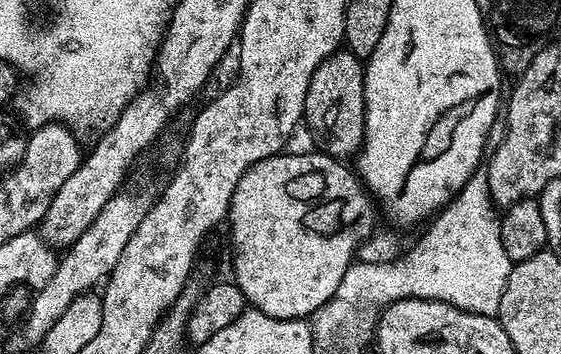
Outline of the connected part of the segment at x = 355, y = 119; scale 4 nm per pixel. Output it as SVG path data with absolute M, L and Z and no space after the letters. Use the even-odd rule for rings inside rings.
M339 49L324 61L312 73L312 81L308 81L308 93L304 97L304 123L310 126L310 131L314 134L314 139L322 143L321 150L325 154L333 155L335 159L342 161L350 155L357 156L364 137L366 128L366 94L364 85L366 84L366 73L364 63L353 52L347 49Z

